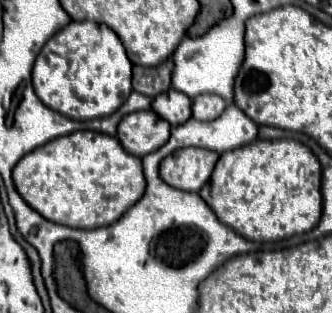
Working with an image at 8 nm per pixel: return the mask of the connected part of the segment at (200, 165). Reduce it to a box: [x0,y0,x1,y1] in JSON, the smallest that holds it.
[159,148,217,192]

